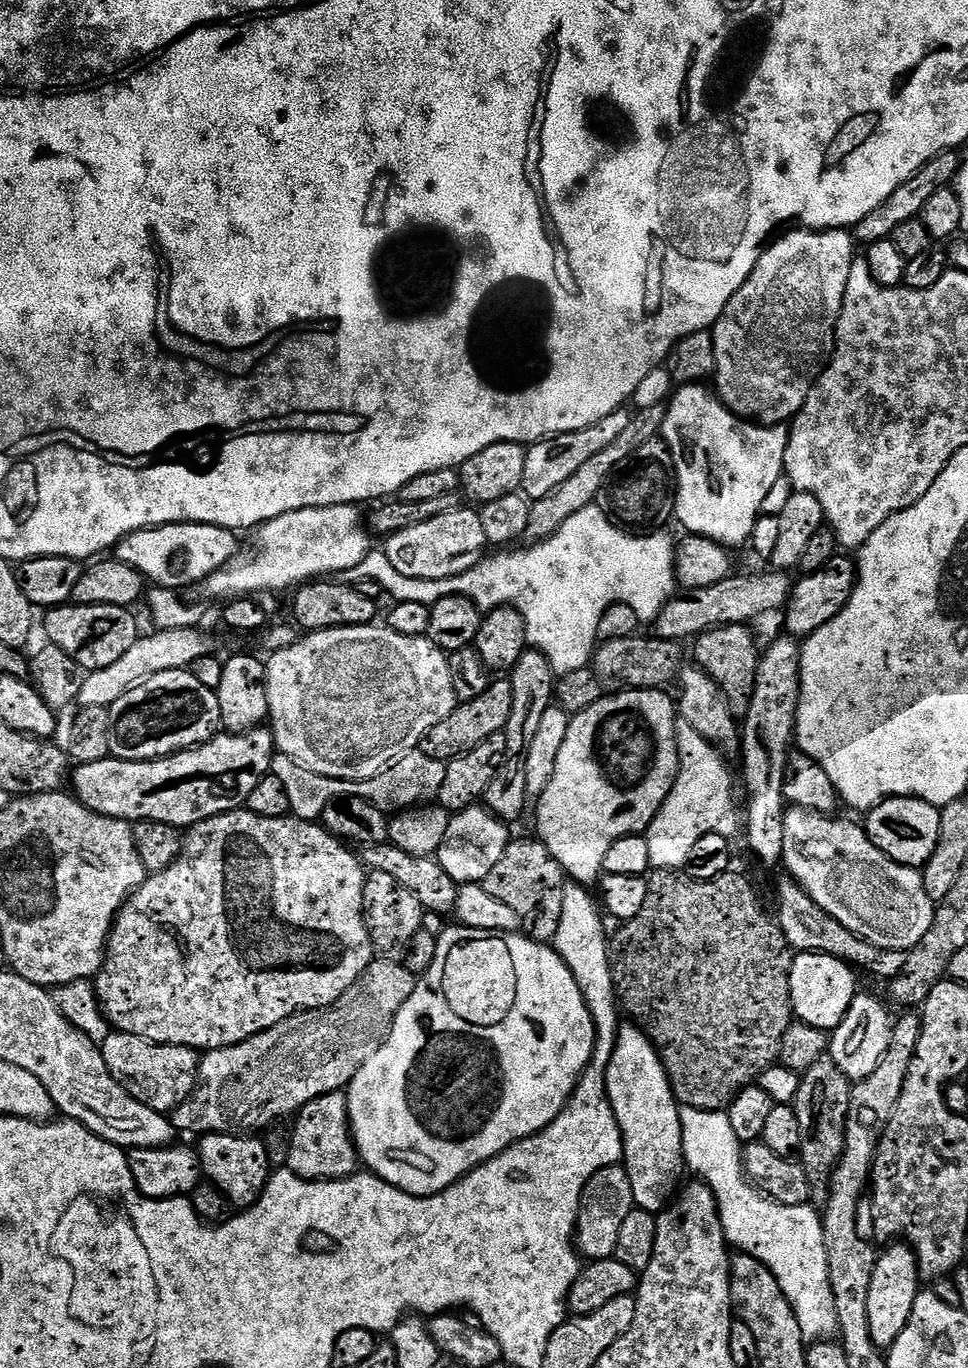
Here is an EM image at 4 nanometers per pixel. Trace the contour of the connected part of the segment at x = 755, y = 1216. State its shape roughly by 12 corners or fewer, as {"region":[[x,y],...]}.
{"region":[[681,1107],[687,1171],[729,1245],[778,1278],[805,1341],[838,1314],[821,1213],[744,1175],[727,1111]]}

